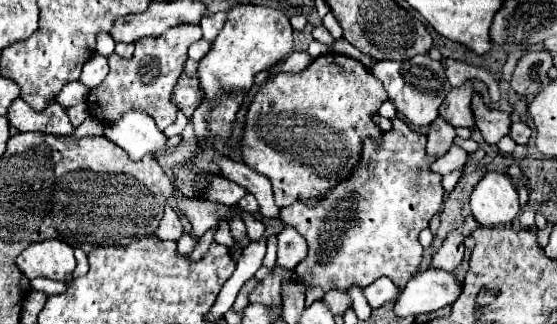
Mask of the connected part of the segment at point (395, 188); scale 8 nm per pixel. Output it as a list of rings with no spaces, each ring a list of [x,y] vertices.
[[[392,118],[392,130],[382,132],[382,138],[380,138],[380,140],[372,140],[370,136],[364,138],[360,162],[358,162],[358,166],[352,170],[352,174],[350,174],[348,178],[344,178],[344,180],[338,182],[334,188],[330,188],[324,196],[320,196],[318,200],[314,200],[314,204],[312,204],[312,202],[306,204],[304,200],[296,200],[294,204],[290,204],[290,206],[286,206],[286,208],[280,210],[280,220],[286,222],[286,224],[294,224],[294,226],[302,232],[302,236],[306,238],[306,242],[308,242],[308,256],[306,256],[306,260],[302,260],[302,262],[296,266],[298,278],[300,278],[306,286],[320,286],[320,288],[324,288],[324,292],[328,292],[328,290],[332,290],[332,288],[346,290],[346,288],[350,288],[350,286],[354,286],[354,284],[358,284],[358,286],[368,286],[368,284],[372,284],[376,278],[388,276],[398,288],[404,288],[406,282],[416,274],[416,270],[418,270],[418,266],[420,266],[420,262],[422,262],[422,246],[420,246],[420,242],[418,242],[418,234],[428,226],[430,218],[442,208],[442,196],[444,196],[444,190],[442,190],[442,184],[440,184],[442,176],[440,176],[440,174],[434,174],[434,172],[430,170],[430,164],[436,160],[436,156],[430,156],[430,154],[426,152],[426,140],[428,140],[426,134],[410,130],[408,124],[406,124],[404,120],[400,120],[400,118]]]

